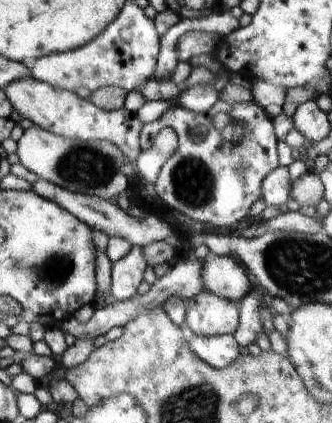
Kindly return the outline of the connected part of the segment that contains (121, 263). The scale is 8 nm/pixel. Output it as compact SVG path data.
M131 247L129 254L112 263L110 291L115 300L124 301L137 294L137 286L143 282L143 272L148 264L143 247Z

